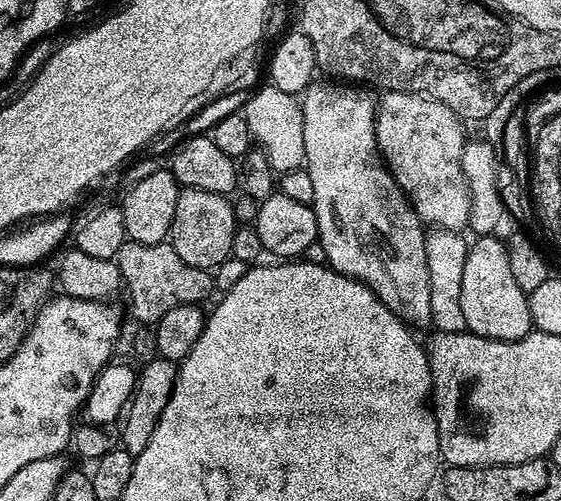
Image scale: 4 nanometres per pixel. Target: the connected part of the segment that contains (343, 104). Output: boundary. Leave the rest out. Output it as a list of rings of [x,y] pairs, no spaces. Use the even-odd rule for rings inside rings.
[[[314,83],[305,90],[301,101],[303,111],[303,143],[305,144],[305,165],[311,175],[311,183],[315,186],[315,199],[313,200],[313,210],[317,216],[317,236],[319,238],[319,249],[325,252],[324,260],[330,269],[337,273],[342,273],[348,277],[355,278],[356,281],[364,281],[365,286],[371,289],[388,309],[396,311],[401,320],[418,330],[430,328],[433,325],[433,312],[431,311],[431,275],[427,271],[427,251],[425,250],[426,226],[413,209],[413,204],[406,197],[404,191],[399,187],[399,183],[389,172],[388,165],[385,164],[381,151],[377,147],[377,105],[372,101],[366,90],[361,87],[354,87],[349,83],[333,83],[337,85],[320,85]]]

